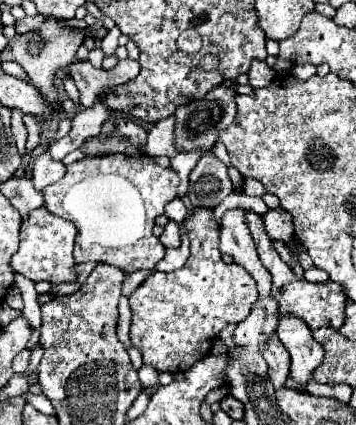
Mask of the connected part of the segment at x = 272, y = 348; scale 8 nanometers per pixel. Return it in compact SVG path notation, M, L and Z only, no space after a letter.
M277 335L269 337L267 347L263 351L263 357L265 357L267 365L269 365L269 379L275 385L275 389L283 387L283 383L289 377L289 365L291 365L291 361L289 361L289 353L287 353L285 345L281 345L281 341L279 341Z

